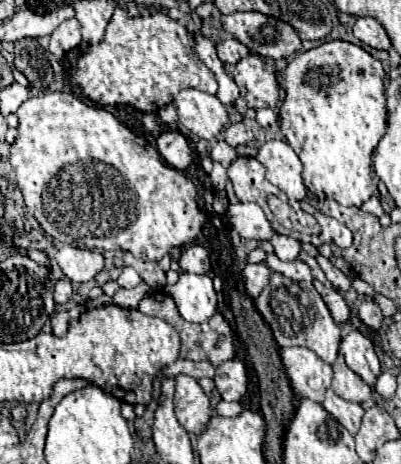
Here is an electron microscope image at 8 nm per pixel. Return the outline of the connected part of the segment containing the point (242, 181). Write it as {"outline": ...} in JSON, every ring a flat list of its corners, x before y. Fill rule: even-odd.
{"outline":[[239,156,235,162,231,162,231,166,227,168,227,176,233,184,233,190,235,190,235,196,241,200,241,202,257,202,267,220,271,222,273,230,277,234,285,234,285,236,291,236,299,242,311,242,311,236,307,234,299,234,299,232,291,232,287,228,283,228,275,216,271,214,269,206,267,206,267,194,271,192,277,192,277,188,265,178,265,166,257,160,257,158,245,158,245,156]]}

